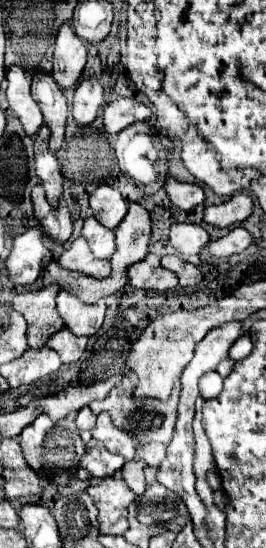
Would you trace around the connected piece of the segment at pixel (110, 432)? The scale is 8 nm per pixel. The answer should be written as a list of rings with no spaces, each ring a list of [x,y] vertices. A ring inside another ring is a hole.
[[[101,413],[97,417],[97,425],[91,429],[91,435],[93,435],[93,439],[101,441],[107,447],[107,451],[119,453],[127,461],[133,459],[133,455],[135,455],[135,443],[133,443],[133,439],[125,431],[119,431],[113,425],[109,413]]]

